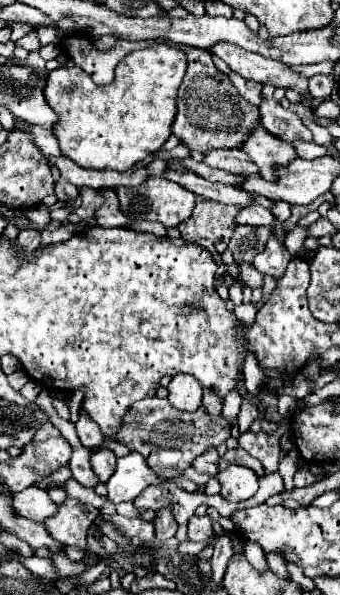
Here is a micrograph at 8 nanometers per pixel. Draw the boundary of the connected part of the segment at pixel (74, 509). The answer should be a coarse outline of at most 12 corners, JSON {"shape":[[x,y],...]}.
{"shape":[[66,499],[44,525],[58,543],[86,549],[96,507]]}

